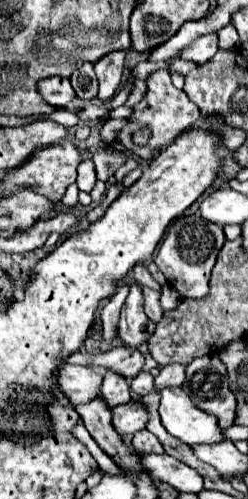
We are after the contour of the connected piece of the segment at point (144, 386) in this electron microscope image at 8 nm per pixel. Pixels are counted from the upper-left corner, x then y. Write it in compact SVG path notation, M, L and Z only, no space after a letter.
M138 373L134 379L132 379L132 383L130 383L130 389L132 389L132 393L136 393L136 395L148 395L148 391L152 391L154 389L154 377L150 375L150 373Z

